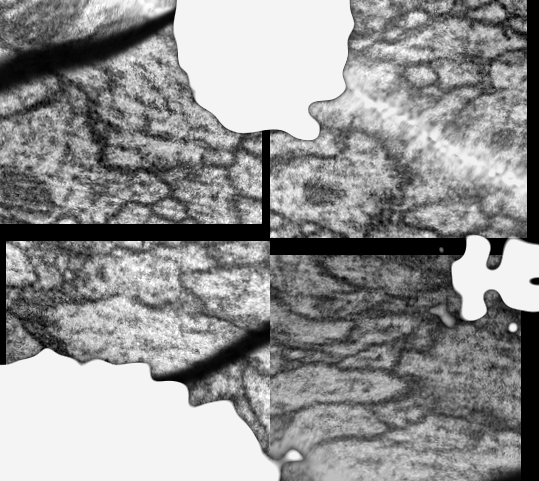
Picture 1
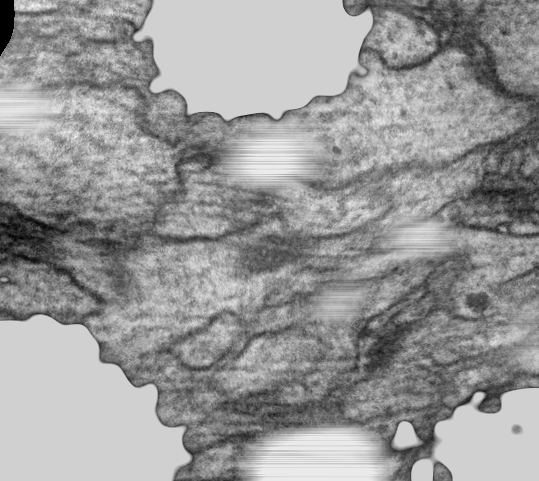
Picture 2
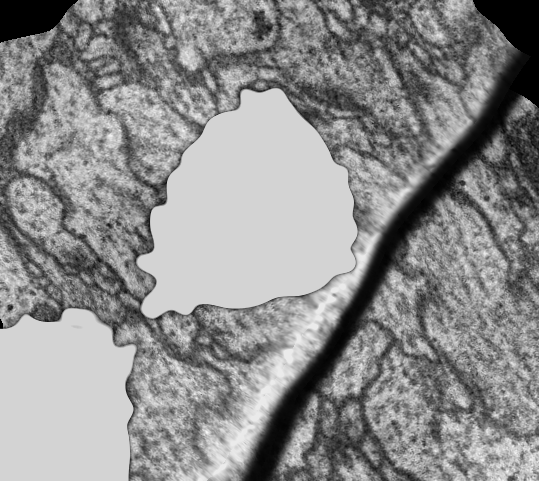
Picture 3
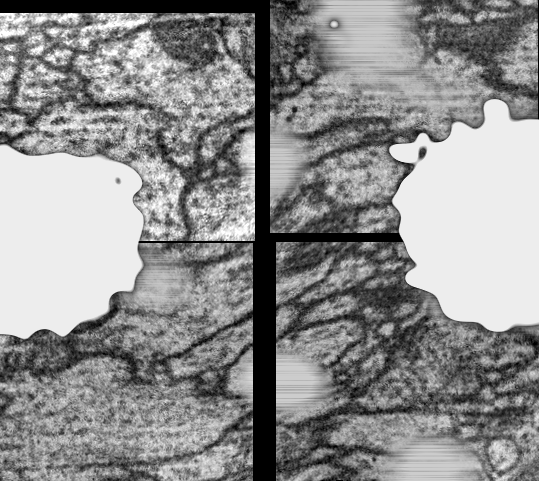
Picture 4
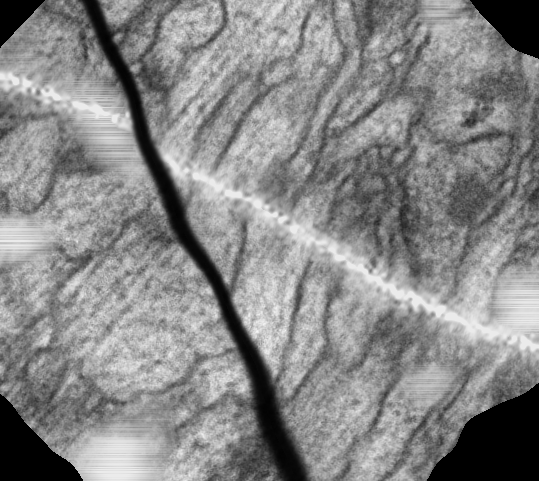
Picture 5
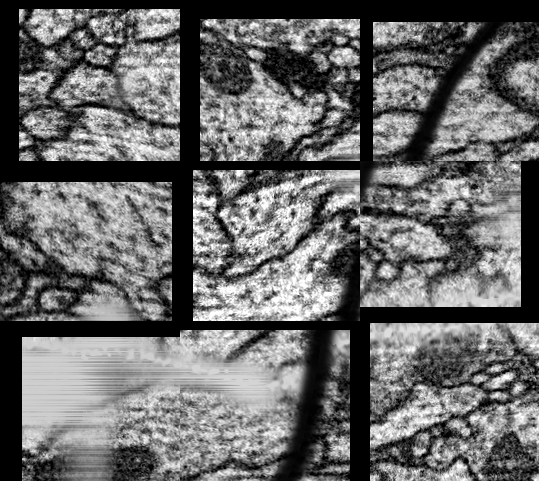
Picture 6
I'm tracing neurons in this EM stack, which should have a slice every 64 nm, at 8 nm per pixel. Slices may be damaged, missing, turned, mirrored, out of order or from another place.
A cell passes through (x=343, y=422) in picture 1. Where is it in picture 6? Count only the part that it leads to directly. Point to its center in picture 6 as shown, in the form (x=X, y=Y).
(x=297, y=341)

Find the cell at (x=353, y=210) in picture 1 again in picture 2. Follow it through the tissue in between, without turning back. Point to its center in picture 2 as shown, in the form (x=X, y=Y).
(x=495, y=259)

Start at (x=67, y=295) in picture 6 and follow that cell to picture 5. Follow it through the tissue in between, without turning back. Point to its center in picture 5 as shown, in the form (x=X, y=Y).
(x=182, y=412)

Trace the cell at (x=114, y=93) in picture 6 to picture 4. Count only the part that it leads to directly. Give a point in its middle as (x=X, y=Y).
(x=40, y=84)

